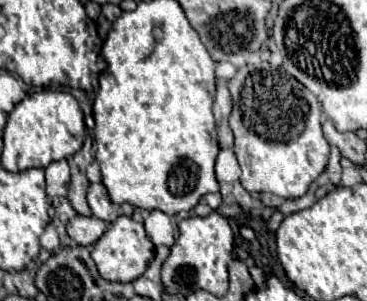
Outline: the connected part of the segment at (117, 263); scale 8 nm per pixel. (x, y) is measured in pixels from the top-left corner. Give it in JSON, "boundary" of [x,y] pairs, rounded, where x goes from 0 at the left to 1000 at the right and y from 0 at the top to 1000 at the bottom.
{"boundary":[[[324,721],[286,774],[281,787],[253,814],[248,854],[270,894],[270,914],[292,934],[324,934],[351,940],[384,920],[406,880],[406,860],[417,854],[417,807],[401,787],[390,741],[362,734],[357,721]]]}

